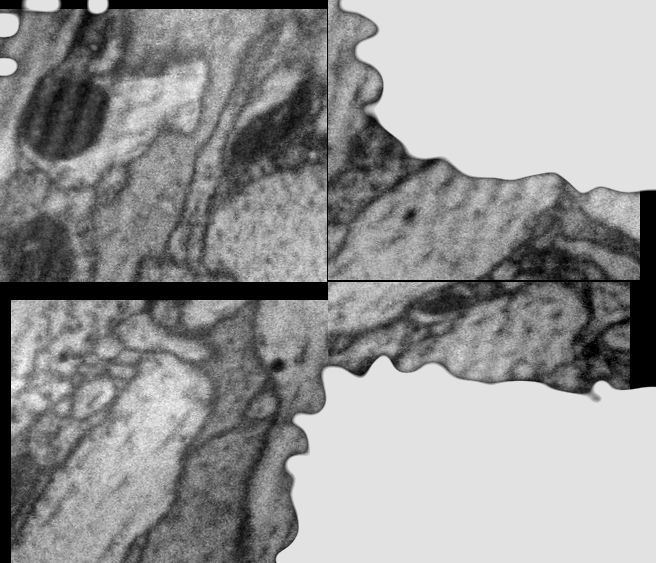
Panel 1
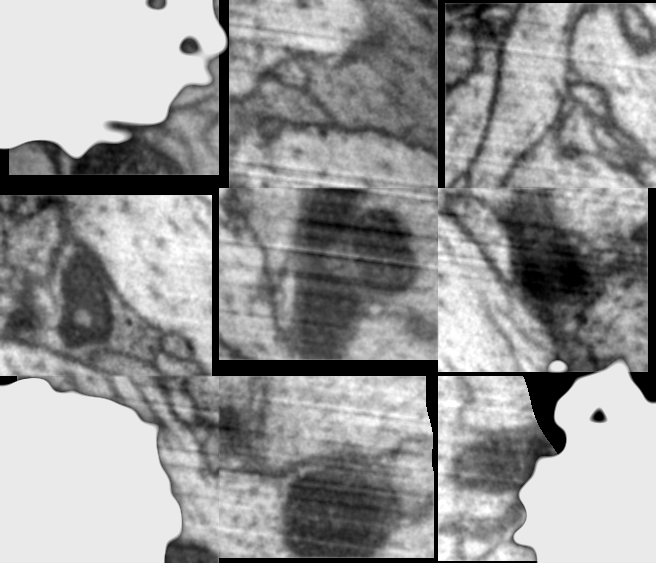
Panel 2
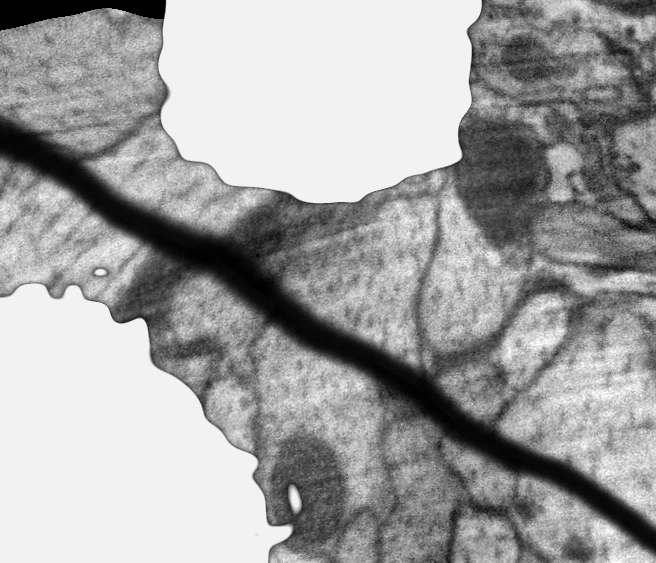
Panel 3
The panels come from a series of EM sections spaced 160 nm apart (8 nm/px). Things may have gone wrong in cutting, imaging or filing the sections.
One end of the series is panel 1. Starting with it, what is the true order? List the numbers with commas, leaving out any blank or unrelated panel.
1, 2, 3

